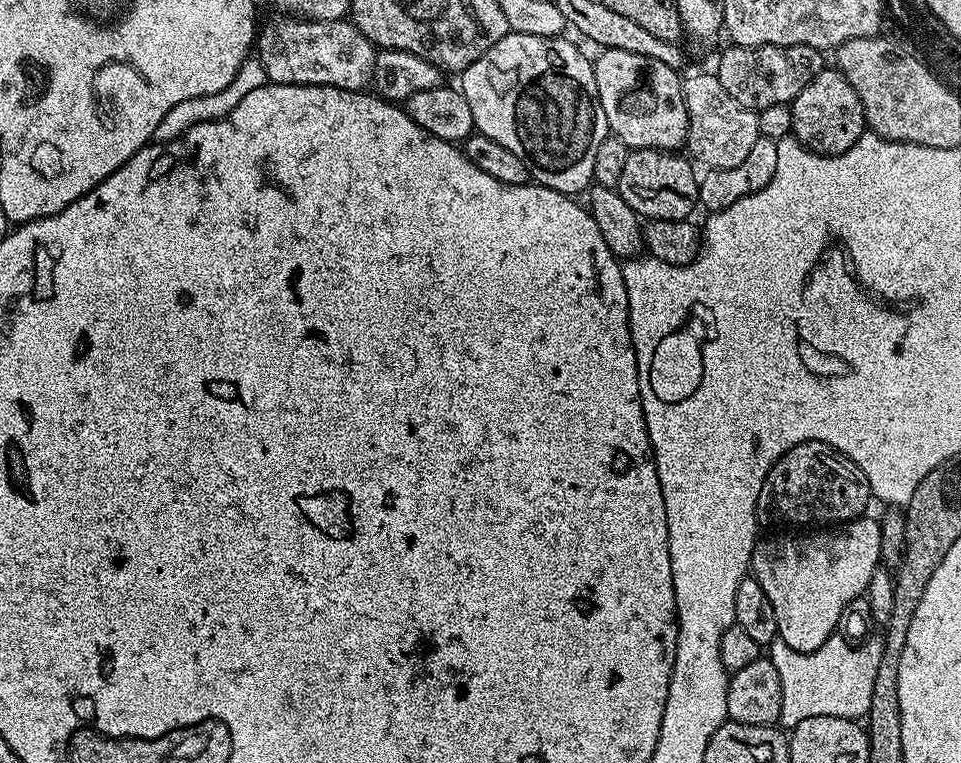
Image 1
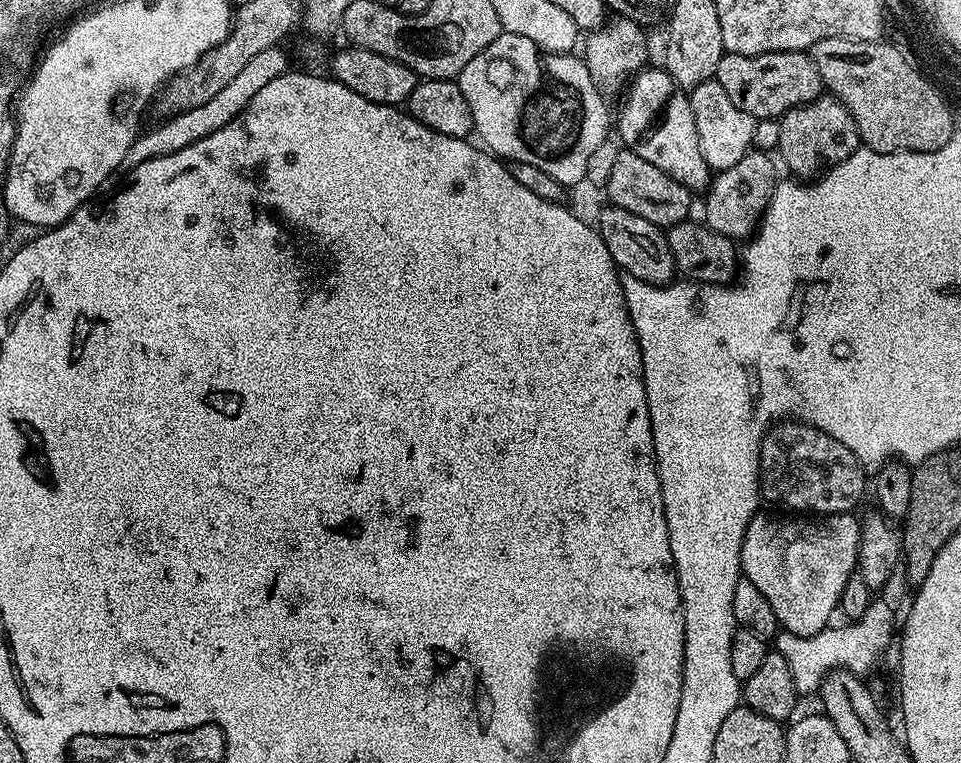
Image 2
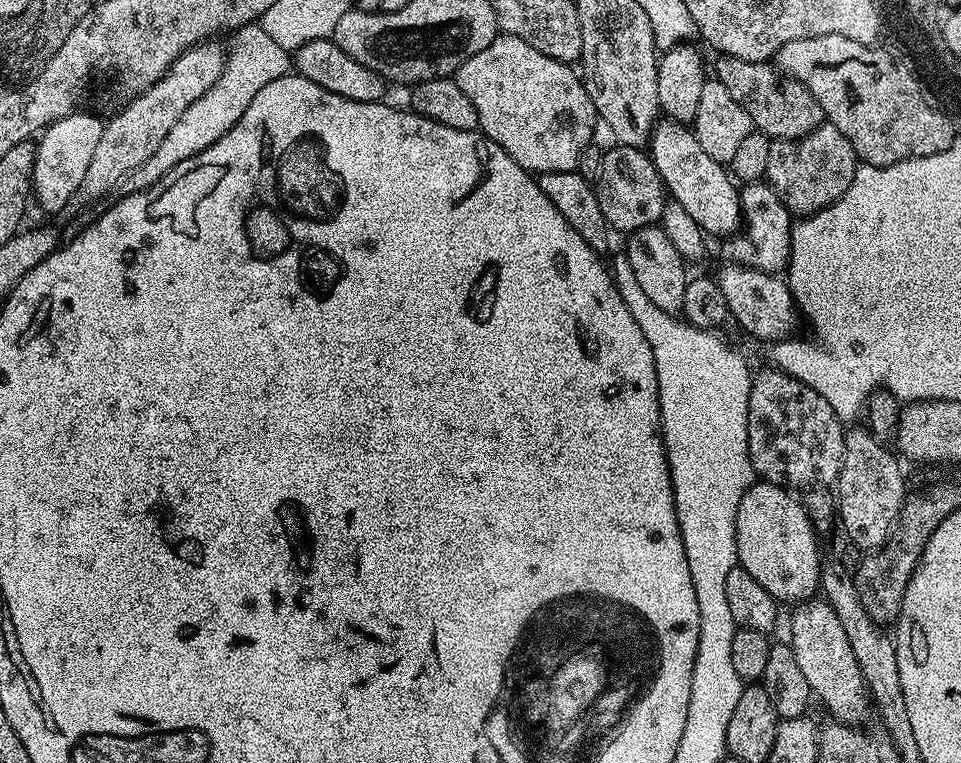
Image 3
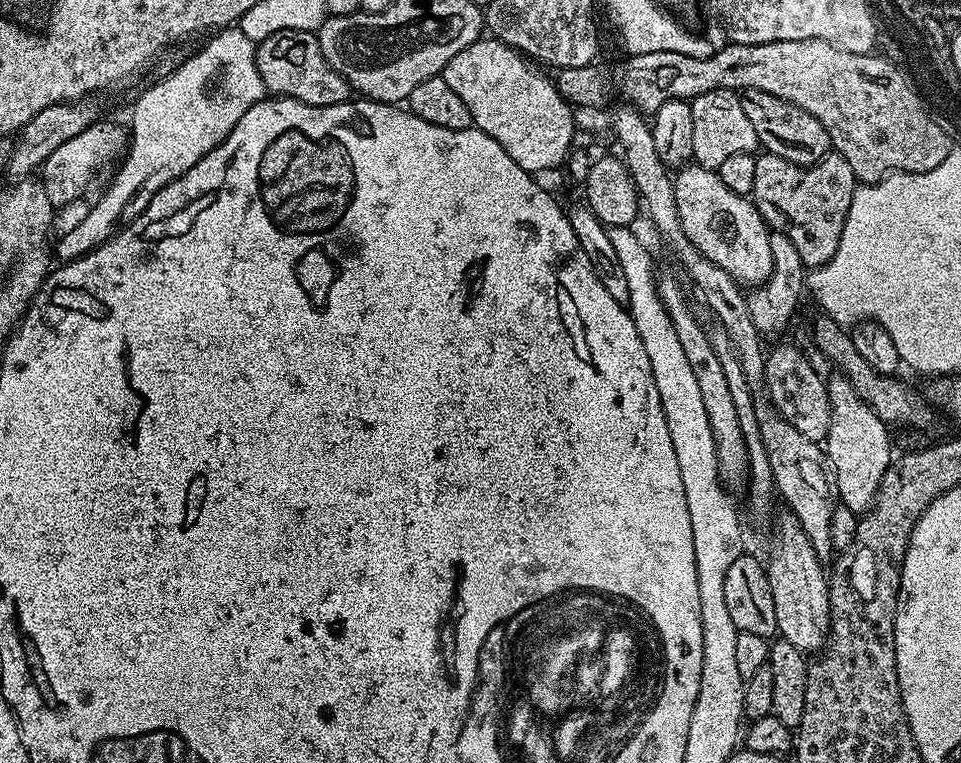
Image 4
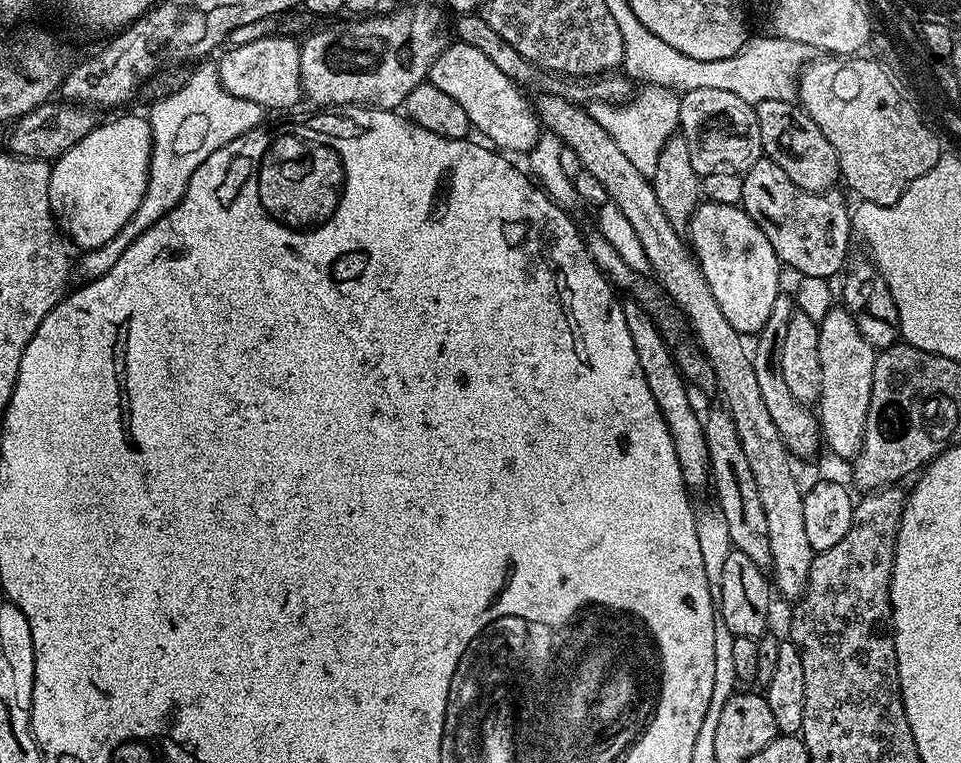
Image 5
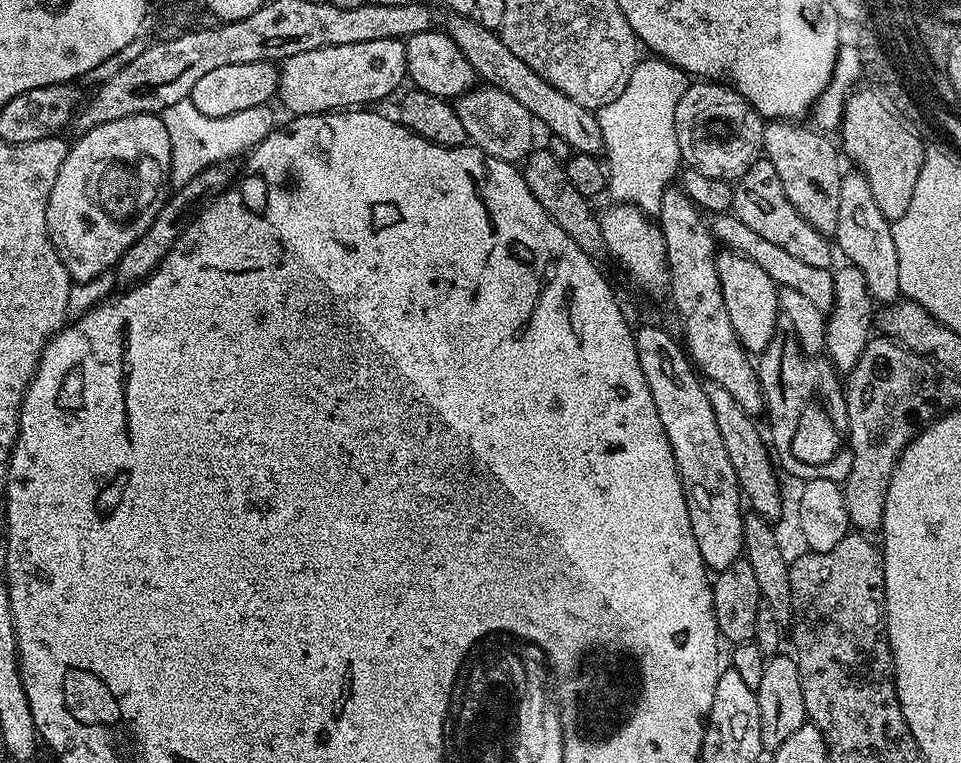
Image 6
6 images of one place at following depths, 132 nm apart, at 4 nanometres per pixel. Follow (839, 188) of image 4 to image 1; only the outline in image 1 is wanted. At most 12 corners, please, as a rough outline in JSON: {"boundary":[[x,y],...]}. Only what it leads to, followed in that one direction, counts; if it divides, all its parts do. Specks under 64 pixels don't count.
{"boundary":[[826,66],[798,94],[791,135],[837,156],[865,135],[854,86]]}

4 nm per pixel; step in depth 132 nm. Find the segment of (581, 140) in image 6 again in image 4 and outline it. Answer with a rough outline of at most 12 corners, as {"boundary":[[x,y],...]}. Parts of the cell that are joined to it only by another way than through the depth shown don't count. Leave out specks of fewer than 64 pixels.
{"boundary":[[787,510],[766,559],[776,630],[816,654],[832,626],[830,576]]}

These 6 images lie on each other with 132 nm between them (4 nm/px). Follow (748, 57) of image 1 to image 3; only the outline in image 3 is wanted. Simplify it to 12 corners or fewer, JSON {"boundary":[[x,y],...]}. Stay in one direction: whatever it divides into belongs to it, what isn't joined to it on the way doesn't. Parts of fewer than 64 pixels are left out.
{"boundary":[[717,55],[714,79],[753,129],[796,140],[825,123],[818,98],[771,63]]}

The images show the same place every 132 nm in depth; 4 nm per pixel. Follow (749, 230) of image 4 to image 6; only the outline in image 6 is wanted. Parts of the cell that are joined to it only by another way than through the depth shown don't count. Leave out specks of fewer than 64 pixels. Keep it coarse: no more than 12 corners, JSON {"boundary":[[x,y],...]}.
{"boundary":[[721,251],[726,314],[749,354],[782,320],[778,285],[762,266]]}

